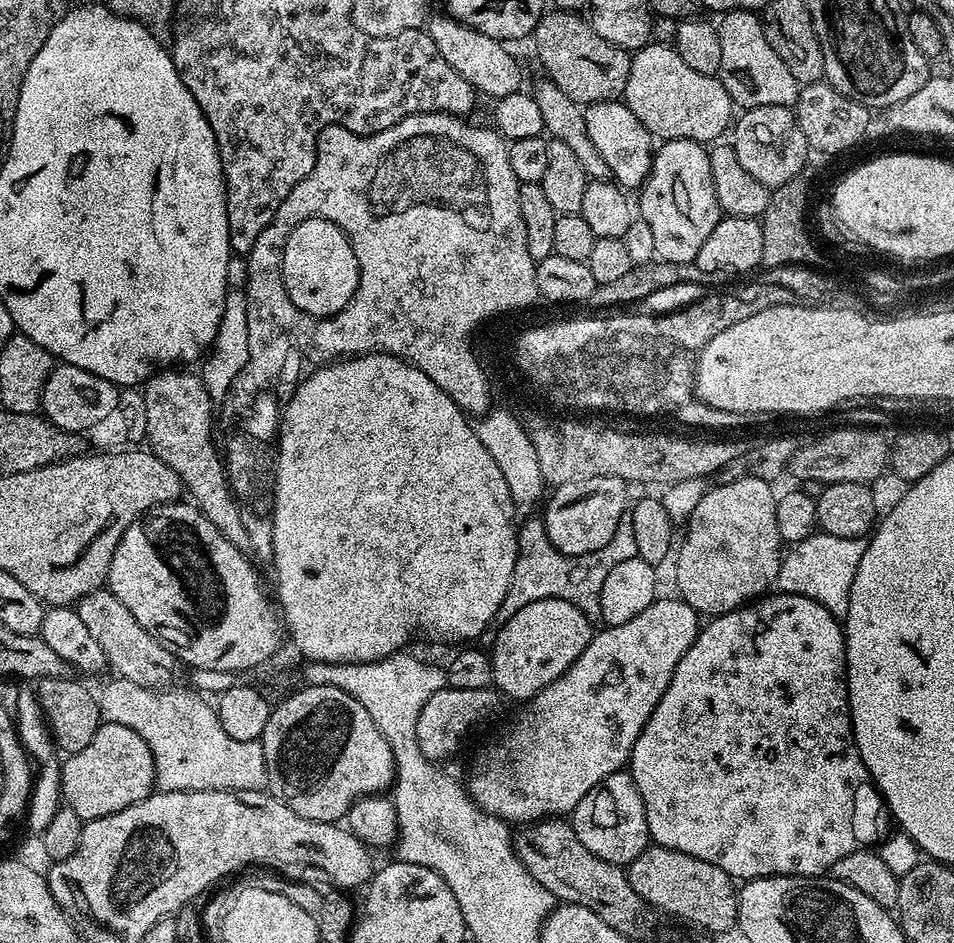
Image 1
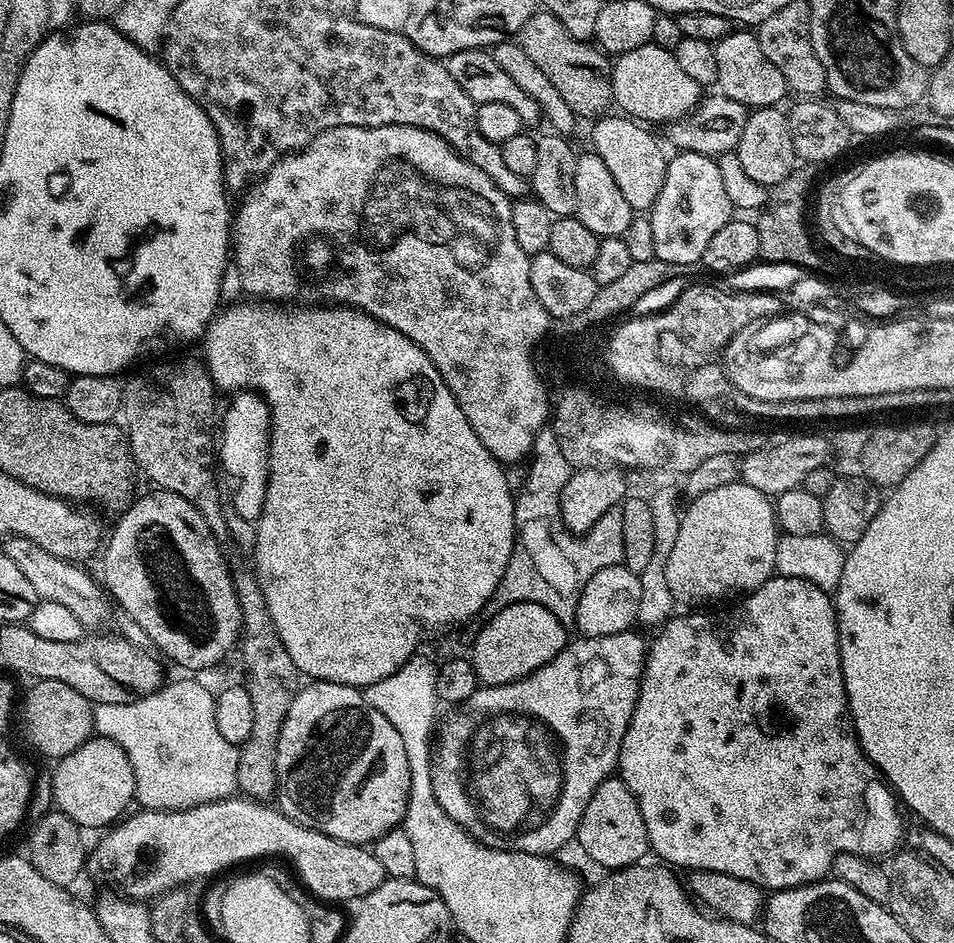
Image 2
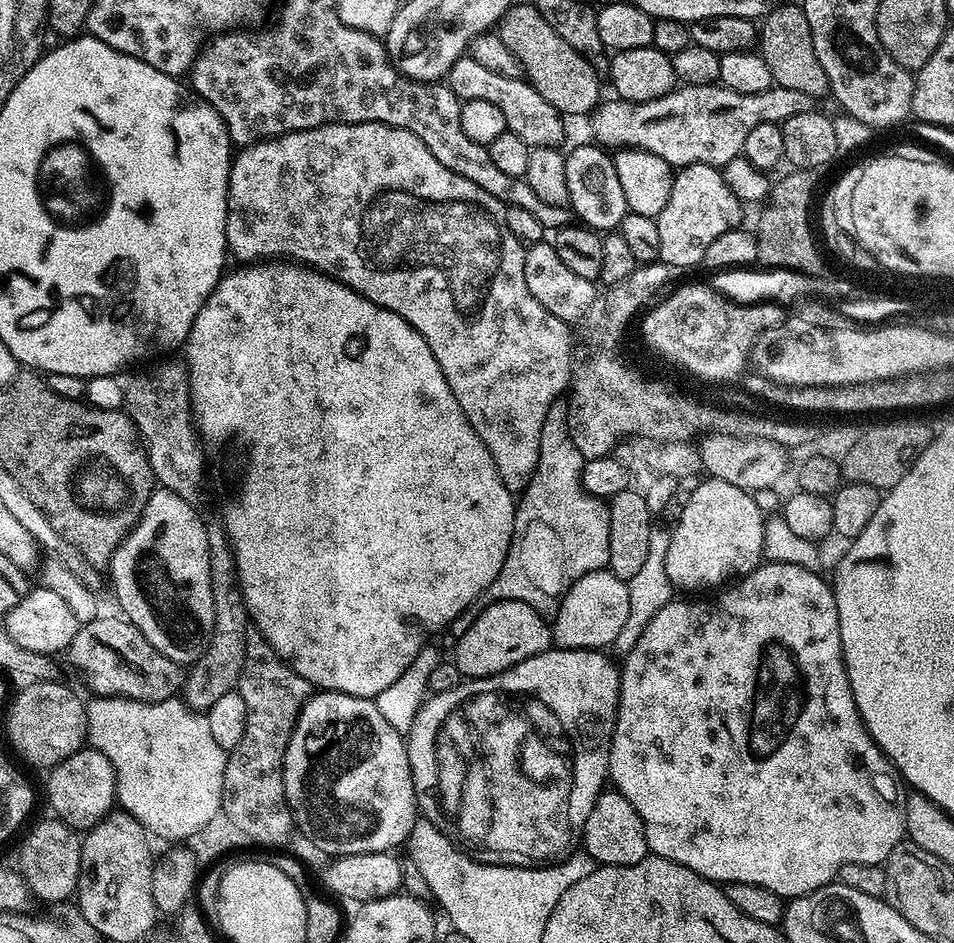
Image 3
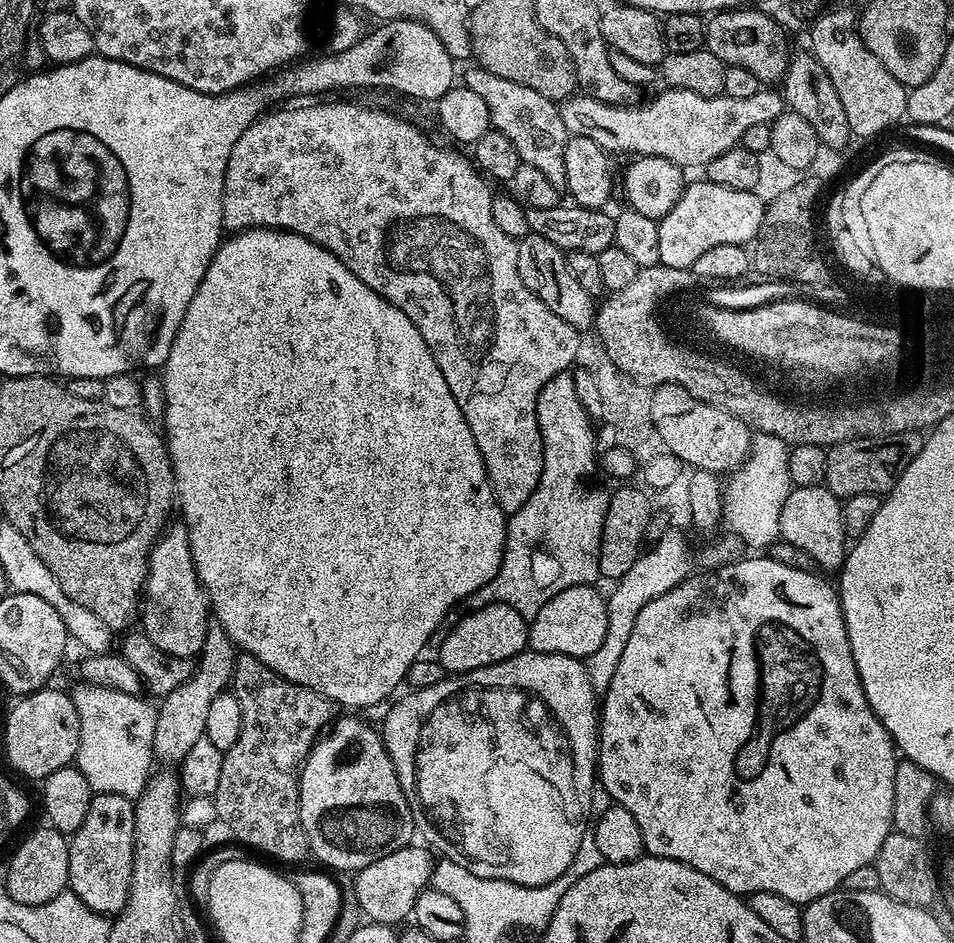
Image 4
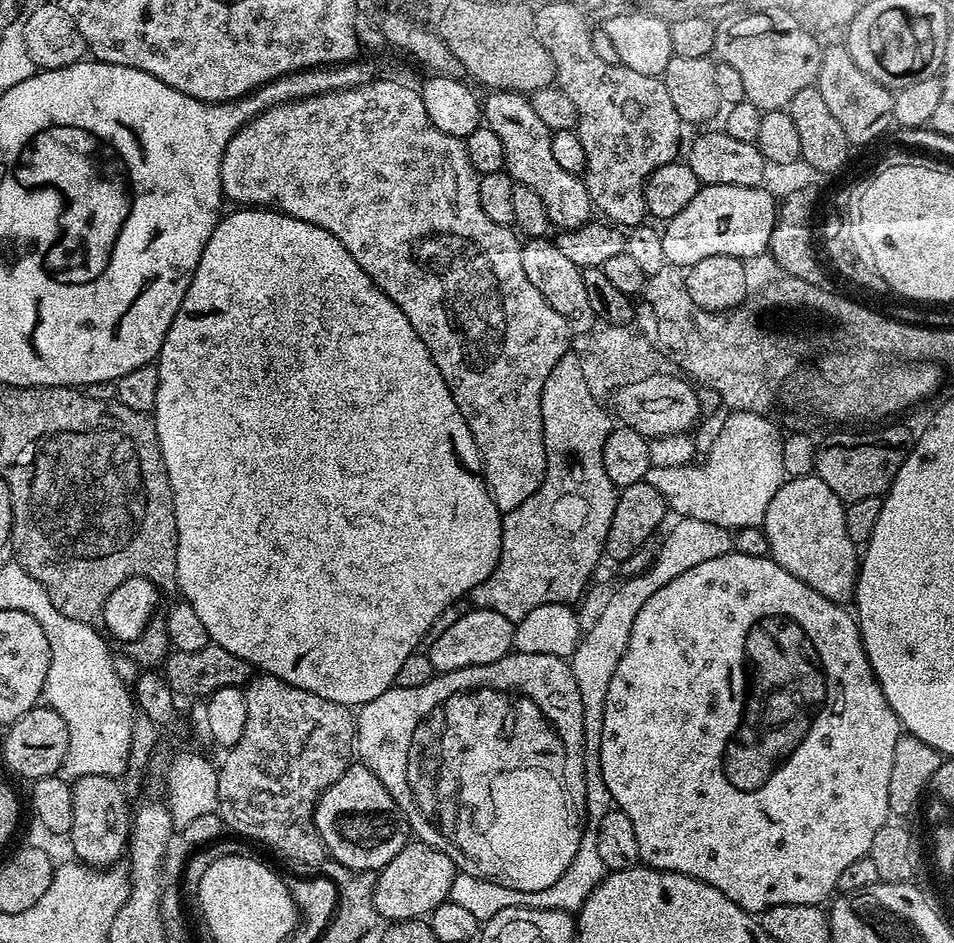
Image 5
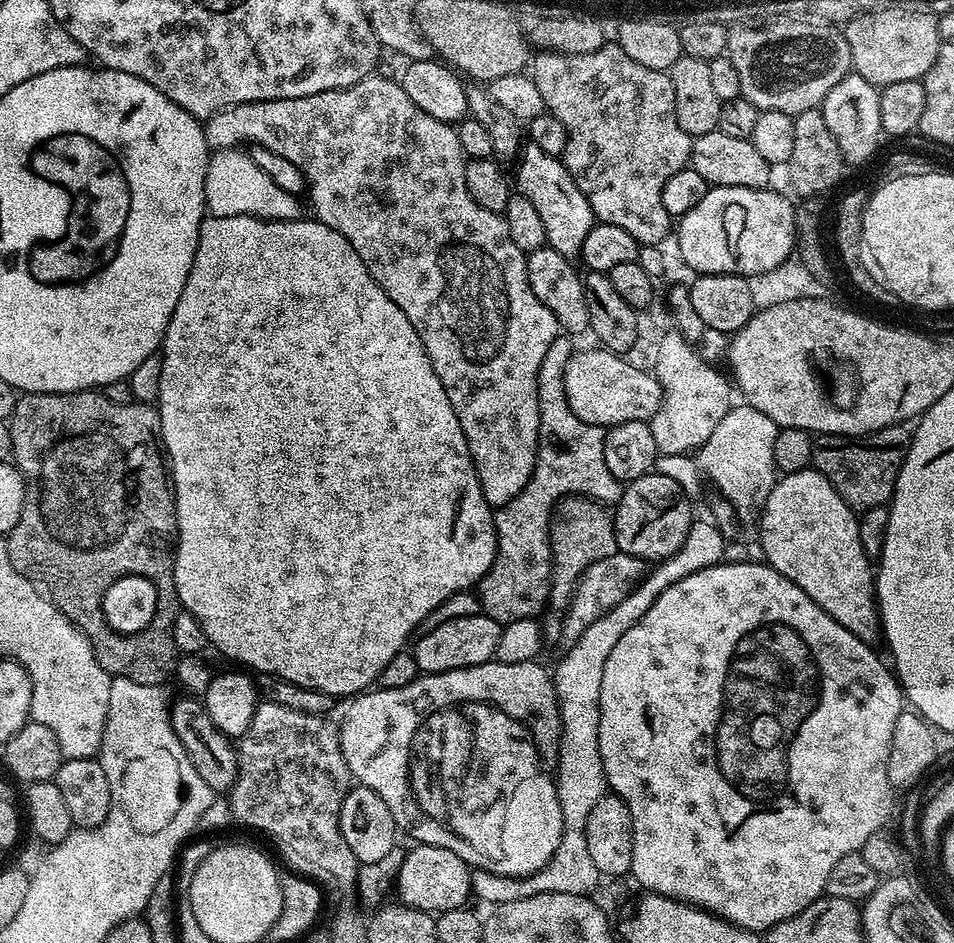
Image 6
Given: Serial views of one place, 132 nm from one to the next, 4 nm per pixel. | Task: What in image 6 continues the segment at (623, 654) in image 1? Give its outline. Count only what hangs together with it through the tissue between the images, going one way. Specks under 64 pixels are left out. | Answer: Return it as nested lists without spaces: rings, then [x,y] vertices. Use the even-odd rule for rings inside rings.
[[[490,659],[485,664],[478,666],[470,666],[469,668],[459,668],[458,670],[450,670],[449,672],[433,672],[431,674],[422,674],[414,682],[410,682],[410,686],[402,686],[401,688],[381,688],[369,690],[360,693],[359,696],[347,701],[348,709],[344,712],[344,721],[339,721],[340,745],[342,746],[342,754],[346,758],[346,766],[352,772],[353,781],[361,788],[369,788],[378,794],[378,798],[382,798],[382,802],[386,802],[386,807],[390,809],[390,814],[394,814],[394,822],[397,829],[409,832],[413,836],[416,844],[429,844],[430,846],[442,846],[446,850],[450,850],[454,854],[458,854],[458,858],[462,858],[468,864],[469,869],[479,870],[481,872],[489,872],[490,874],[498,874],[499,876],[532,876],[538,870],[542,870],[550,862],[550,858],[554,858],[554,850],[558,850],[558,842],[562,842],[562,834],[564,833],[564,819],[562,818],[562,806],[560,800],[556,797],[556,762],[560,758],[560,700],[556,696],[556,682],[551,671],[548,672],[542,665],[538,664],[535,659],[522,662],[506,662],[505,664],[498,659]]]

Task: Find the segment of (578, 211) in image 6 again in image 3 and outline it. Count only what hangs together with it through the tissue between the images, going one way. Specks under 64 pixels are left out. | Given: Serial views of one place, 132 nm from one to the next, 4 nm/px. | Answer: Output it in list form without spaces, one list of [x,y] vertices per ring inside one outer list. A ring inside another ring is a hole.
[[[465,54],[450,66],[446,83],[449,90],[462,102],[466,100],[481,100],[482,102],[494,102],[502,115],[506,117],[506,126],[509,132],[518,134],[522,142],[526,142],[532,148],[555,148],[563,145],[565,117],[534,86],[520,76],[506,78],[506,74],[497,74],[479,62],[474,62],[471,54]]]

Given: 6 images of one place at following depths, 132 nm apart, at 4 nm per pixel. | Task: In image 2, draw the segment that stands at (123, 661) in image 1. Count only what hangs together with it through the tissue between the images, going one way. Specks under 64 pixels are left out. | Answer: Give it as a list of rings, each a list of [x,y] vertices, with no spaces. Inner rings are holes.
[[[13,535],[5,539],[2,544],[2,551],[8,555],[10,562],[26,574],[30,586],[34,586],[34,594],[37,601],[58,602],[61,606],[66,606],[66,610],[74,613],[74,618],[78,618],[81,629],[96,630],[100,623],[108,616],[109,597],[105,589],[99,583],[96,584],[83,572],[81,565],[68,560],[60,560],[56,556],[51,556],[40,546],[25,540],[23,536]]]

